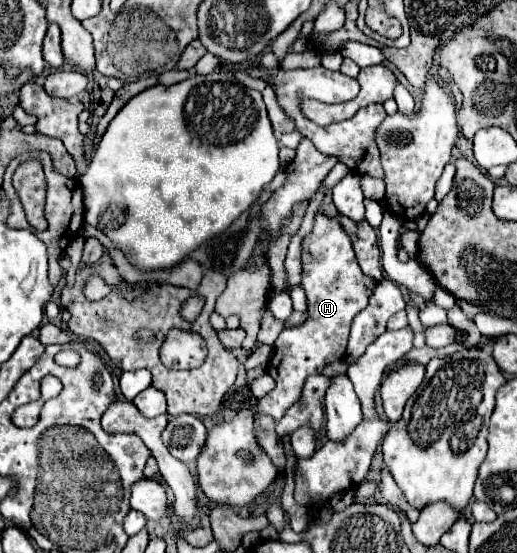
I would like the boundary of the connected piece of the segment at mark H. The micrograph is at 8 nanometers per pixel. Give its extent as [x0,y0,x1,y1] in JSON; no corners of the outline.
[259,213,377,421]

